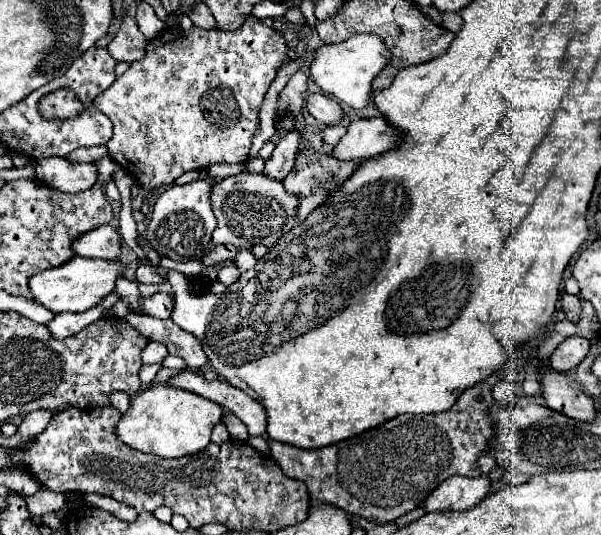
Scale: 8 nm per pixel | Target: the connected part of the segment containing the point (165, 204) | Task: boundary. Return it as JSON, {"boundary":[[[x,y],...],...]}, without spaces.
{"boundary":[[[207,177],[181,187],[171,185],[167,191],[163,191],[157,197],[145,239],[159,255],[183,263],[191,259],[203,259],[203,255],[209,253],[211,235],[217,227],[217,219],[209,203],[211,185],[213,185],[213,179]]]}

